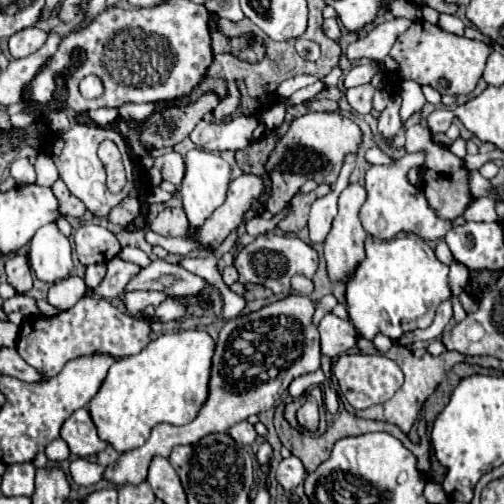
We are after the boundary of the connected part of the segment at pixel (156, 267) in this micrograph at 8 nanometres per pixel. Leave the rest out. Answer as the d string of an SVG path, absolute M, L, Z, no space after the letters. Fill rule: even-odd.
M154 260L150 266L142 268L126 290L160 290L176 298L196 298L204 292L208 282L178 264L166 260Z

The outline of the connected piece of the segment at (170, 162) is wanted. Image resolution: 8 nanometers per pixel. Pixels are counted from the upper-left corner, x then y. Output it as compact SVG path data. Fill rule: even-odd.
M170 152L156 158L157 167L162 170L162 178L172 182L174 186L180 186L184 178L184 158L178 152Z

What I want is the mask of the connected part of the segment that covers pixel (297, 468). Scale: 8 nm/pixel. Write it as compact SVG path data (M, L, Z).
M290 456L278 464L276 470L276 480L284 490L294 490L298 484L304 482L304 466L296 456Z

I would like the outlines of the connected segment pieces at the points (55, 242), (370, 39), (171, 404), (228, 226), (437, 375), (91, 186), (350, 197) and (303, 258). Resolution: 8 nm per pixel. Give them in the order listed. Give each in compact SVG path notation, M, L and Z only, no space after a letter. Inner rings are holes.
M56 222L42 226L34 234L28 252L28 262L42 282L56 282L70 276L70 270L74 266L72 244L58 230Z
M394 18L390 22L382 22L378 24L372 32L368 32L366 36L358 38L356 42L352 42L346 50L346 58L348 60L360 60L360 58L370 58L380 62L386 54L390 54L390 48L396 42L396 36L400 34L400 28L408 28L412 21L406 18Z
M188 330L188 332L174 332L174 334L162 334L156 340L152 340L140 354L120 358L116 360L106 380L102 382L98 394L90 400L88 410L92 416L92 422L98 430L98 436L110 444L116 452L124 454L128 450L140 448L148 436L150 430L156 424L174 424L182 426L196 418L198 410L202 408L206 396L208 396L208 378L210 378L210 364L212 364L212 352L214 352L214 340L200 330Z
M242 174L230 182L226 202L214 210L214 214L204 222L202 228L194 232L194 236L208 248L218 248L230 232L234 232L240 224L248 208L258 202L258 198L266 192L266 184L262 176Z
M394 344L388 352L386 352L388 358L392 358L404 372L404 384L402 388L388 400L384 402L384 416L382 420L384 422L390 422L390 424L396 424L400 430L404 430L404 434L410 432L410 428L414 426L418 414L420 414L420 408L424 404L424 400L436 390L436 386L446 378L446 372L450 368L448 360L444 354L440 356L430 356L424 348L404 348L404 346L398 346Z
M76 124L70 130L62 132L54 146L52 146L52 160L60 172L60 178L64 180L64 184L68 186L68 190L80 198L84 202L84 206L96 216L96 218L106 218L108 210L112 210L112 206L118 206L134 188L134 180L132 180L132 158L130 158L130 148L126 138L114 130L114 128L98 128L98 126L88 126L88 124ZM102 140L114 140L118 148L122 148L122 158L124 158L124 166L126 166L126 174L128 174L128 184L124 186L124 190L120 194L110 194L106 188L106 172L102 162L96 156L96 148Z
M350 184L338 198L338 216L334 218L332 230L324 242L324 258L326 258L328 278L332 282L348 284L352 280L352 274L356 272L356 266L360 266L360 262L364 260L364 240L368 234L358 218L364 200L366 200L366 190L360 184Z
M266 232L236 254L234 266L240 274L238 282L262 284L278 296L288 296L290 294L290 278L294 274L302 274L306 278L314 276L314 272L318 270L318 252L310 244L302 242L298 236L284 236L284 234L276 234L276 232Z

